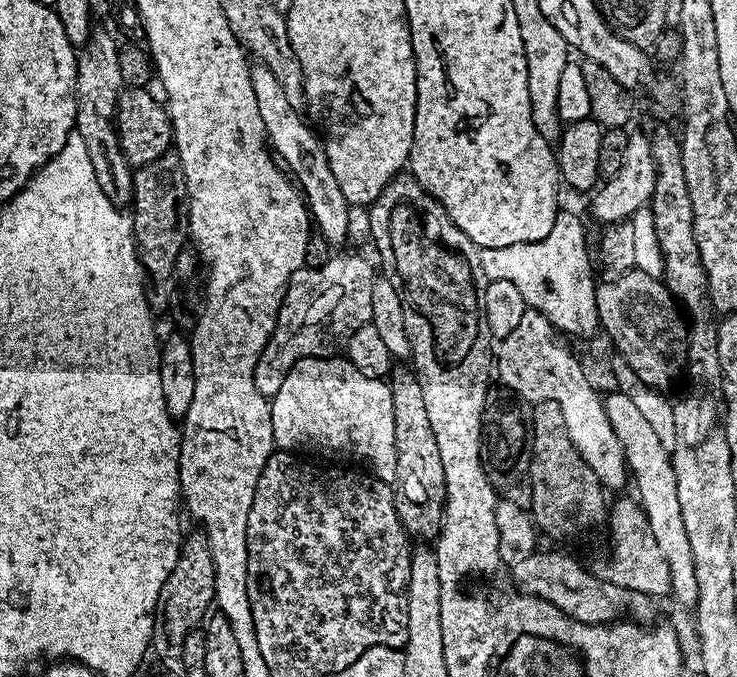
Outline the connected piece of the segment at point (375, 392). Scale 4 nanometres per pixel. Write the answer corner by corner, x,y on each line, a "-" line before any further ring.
308,356
305,360
297,360
291,370
280,379
278,394
271,397
272,406
272,443
280,450
300,450
296,448
320,448
324,440
332,440
332,448
336,452
345,452
348,456
361,456
369,464
371,475
379,480
395,481
396,478
396,451
394,450
394,402
392,401
392,385
387,379
366,378
362,370
349,364
344,358
325,358
323,356

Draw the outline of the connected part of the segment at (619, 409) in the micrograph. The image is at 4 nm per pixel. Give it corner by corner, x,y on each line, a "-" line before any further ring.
612,390
609,396
603,397
606,418
610,418
610,426
614,434
618,434
618,442
624,451
624,461
628,463
631,481
635,484
635,495
644,509
650,522
650,532
654,534
654,542
658,542
658,550
662,550
662,558
666,558
666,566
670,570
672,590
671,599
676,599
682,607
695,609
698,598
698,578
694,578
694,550
690,550
690,537
686,535
686,522
682,522
682,506
678,503
678,478
674,478
672,453
662,446
656,431
646,422
646,417
619,390

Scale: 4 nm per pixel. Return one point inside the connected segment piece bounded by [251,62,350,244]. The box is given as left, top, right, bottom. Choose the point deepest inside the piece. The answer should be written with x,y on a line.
288,135

